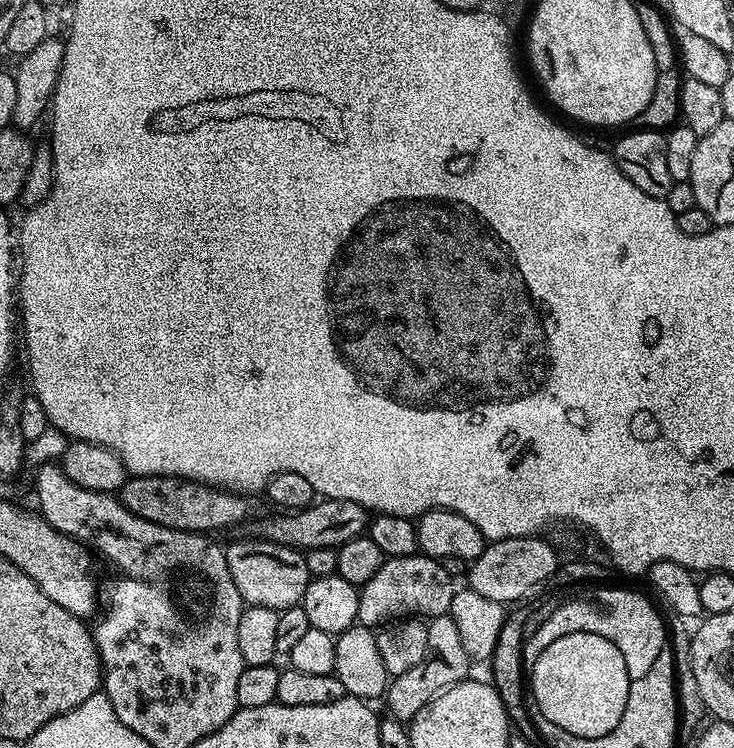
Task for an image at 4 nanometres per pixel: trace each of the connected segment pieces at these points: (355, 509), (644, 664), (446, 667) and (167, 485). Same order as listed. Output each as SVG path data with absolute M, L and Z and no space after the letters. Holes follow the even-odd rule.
M317 499L309 508L302 508L291 514L274 514L264 521L253 519L252 528L257 537L281 544L287 548L307 550L309 548L341 548L346 542L365 535L370 523L369 509L363 508L358 502L349 500Z
M612 586L612 600L600 600L596 616L588 616L584 608L580 608L580 612L576 612L576 608L568 612L568 608L564 606L564 612L560 612L560 616L556 616L556 620L552 620L548 628L544 628L544 636L560 638L560 632L578 634L577 628L596 628L594 634L604 632L602 638L614 642L614 646L622 650L622 658L626 658L626 674L633 681L642 678L642 674L646 674L646 670L654 666L658 654L662 654L666 646L664 620L660 617L659 610L642 593L635 592L632 588ZM588 620L596 620L596 624L588 624Z
M451 614L436 616L427 621L428 633L426 634L426 646L428 656L418 662L418 666L406 670L406 674L398 674L391 677L386 701L390 716L396 720L410 722L430 703L435 696L440 695L445 688L460 684L468 679L469 659L466 646L462 646L462 634L458 634L458 626Z
M129 475L119 490L118 498L126 510L138 514L138 518L146 518L155 524L183 532L216 534L219 528L232 528L249 519L247 495L230 492L226 488L213 488L196 480L185 480L182 476Z

